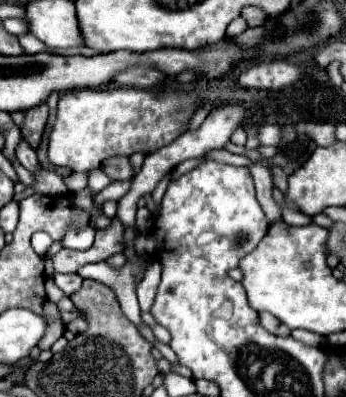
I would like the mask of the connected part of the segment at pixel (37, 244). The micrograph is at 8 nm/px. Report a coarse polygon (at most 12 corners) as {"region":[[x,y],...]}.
{"region":[[35,233],[31,245],[37,255],[45,255],[53,245],[47,233]]}

